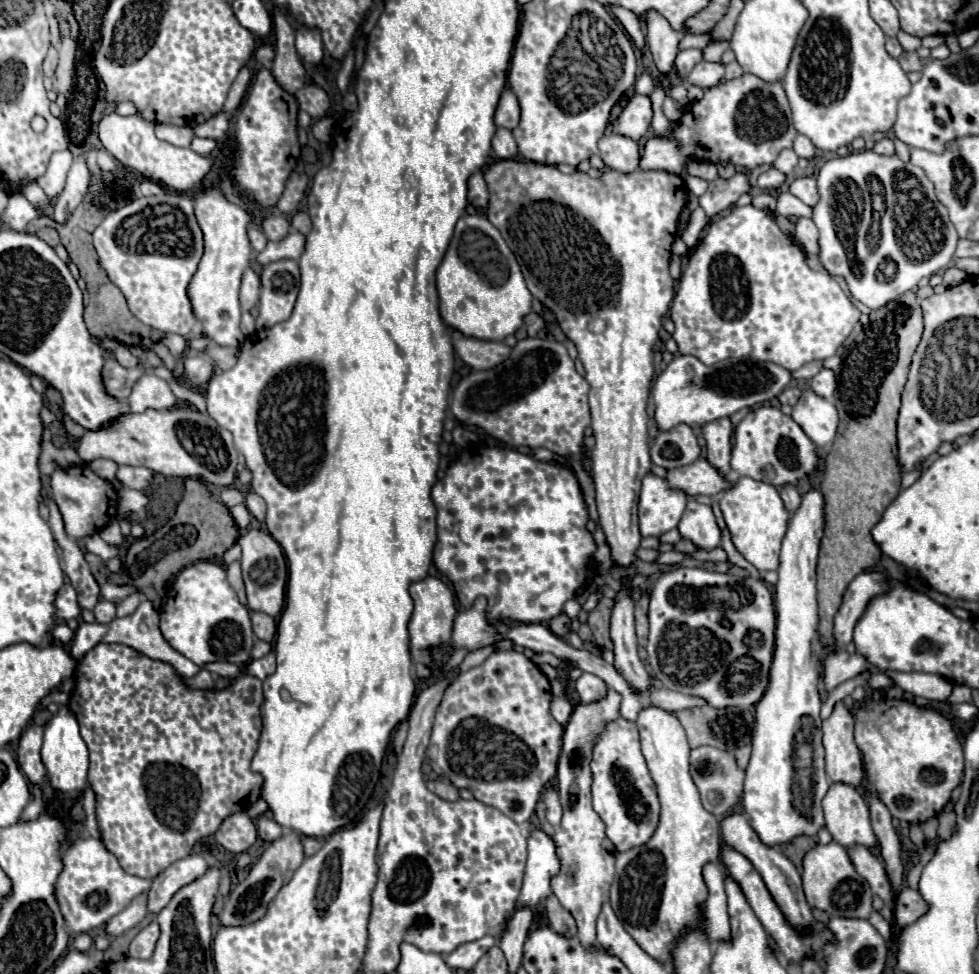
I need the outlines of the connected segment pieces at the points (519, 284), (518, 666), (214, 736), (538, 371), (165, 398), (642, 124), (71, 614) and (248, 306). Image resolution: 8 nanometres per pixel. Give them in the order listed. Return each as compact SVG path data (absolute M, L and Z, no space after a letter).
M464 214L454 228L454 236L436 270L440 314L450 328L482 340L504 340L522 326L522 318L532 310L532 294L526 288L520 266L486 216Z
M516 650L492 652L480 666L462 672L448 686L436 710L426 750L430 768L448 778L456 788L468 788L476 800L500 810L514 822L532 820L540 792L556 776L562 746L562 726L550 716L550 698L550 682L530 658Z
M96 644L84 658L80 658L76 672L74 672L74 688L70 692L70 702L68 708L76 712L76 720L80 724L80 736L84 738L88 750L90 750L90 770L88 770L88 782L96 794L96 820L100 826L100 838L102 844L112 852L120 866L138 878L154 878L158 872L174 864L176 860L188 856L192 852L192 846L202 840L212 836L222 820L234 812L248 810L258 798L262 790L262 776L254 774L250 770L250 760L258 748L258 738L262 730L262 718L260 718L260 704L262 704L262 682L250 674L242 674L234 680L224 690L196 690L188 688L182 682L182 676L162 660L152 660L138 650L124 646L124 644Z
M524 338L496 368L464 376L452 392L450 412L456 420L480 426L512 448L548 448L560 456L570 456L580 452L584 430L590 426L588 390L590 384L576 372L564 344Z
M146 372L134 384L132 394L128 396L128 404L130 412L144 412L146 408L170 410L176 406L176 396L162 378L152 372Z
M636 94L626 104L626 108L622 110L622 114L618 116L618 120L616 120L616 132L638 142L650 130L650 120L652 120L650 98Z
M64 584L56 592L54 608L56 608L56 618L60 618L60 620L70 620L70 618L78 618L80 616L80 606L78 606L78 600L76 600L76 590L72 588L72 584Z
M248 268L242 276L242 288L240 288L242 310L252 310L258 304L258 296L260 296L260 278L252 268Z

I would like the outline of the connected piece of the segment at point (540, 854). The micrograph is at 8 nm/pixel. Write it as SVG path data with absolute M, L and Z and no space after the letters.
M536 830L528 836L528 860L524 872L524 886L518 898L518 906L536 908L546 900L550 890L550 878L558 872L560 860L556 858L556 846L550 836Z

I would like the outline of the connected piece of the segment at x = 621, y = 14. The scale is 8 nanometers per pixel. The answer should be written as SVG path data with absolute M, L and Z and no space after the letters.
M612 8L612 12L614 12L614 16L622 22L624 30L626 30L628 36L634 40L634 44L640 48L640 52L644 54L644 52L646 52L646 40L644 40L644 32L642 32L642 22L640 22L640 18L638 18L634 12L626 10L626 8Z

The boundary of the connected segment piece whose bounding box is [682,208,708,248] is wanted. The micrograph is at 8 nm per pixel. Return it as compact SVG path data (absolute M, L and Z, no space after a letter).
M702 208L692 210L692 214L690 214L690 218L688 218L688 226L686 226L684 232L682 232L682 240L686 242L688 248L694 246L694 242L702 236L706 224L708 224L708 216L704 216L704 210L702 210Z

